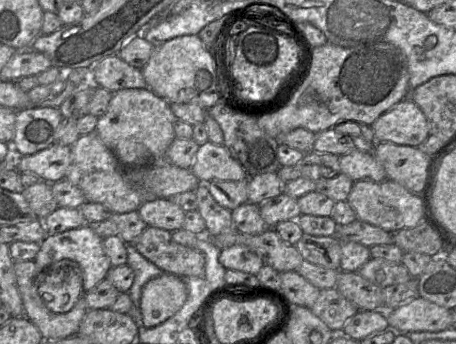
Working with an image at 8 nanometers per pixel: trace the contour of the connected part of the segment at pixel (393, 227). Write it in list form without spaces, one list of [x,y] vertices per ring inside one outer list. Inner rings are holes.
[[[390,179],[381,182],[355,181],[346,201],[354,210],[357,219],[390,233],[413,228],[421,223],[421,202],[418,196]]]

